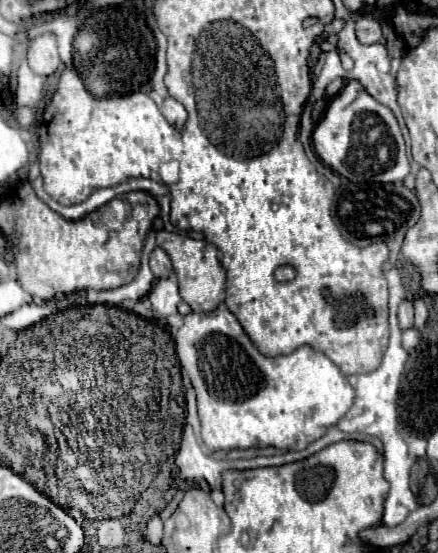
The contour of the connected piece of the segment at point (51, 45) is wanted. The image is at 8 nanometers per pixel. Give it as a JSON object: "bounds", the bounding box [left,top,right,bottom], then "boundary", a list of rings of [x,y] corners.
{"bounds":[27,34,61,76],"boundary":[[[43,34],[35,40],[31,40],[29,44],[29,52],[27,52],[27,62],[29,68],[39,74],[39,76],[51,76],[61,60],[57,54],[57,40],[53,34]]]}

